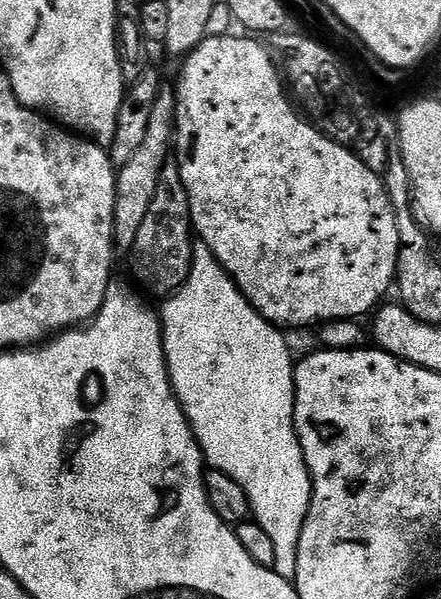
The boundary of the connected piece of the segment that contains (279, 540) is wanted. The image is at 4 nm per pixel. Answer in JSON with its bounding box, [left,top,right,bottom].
[161,242,311,581]

